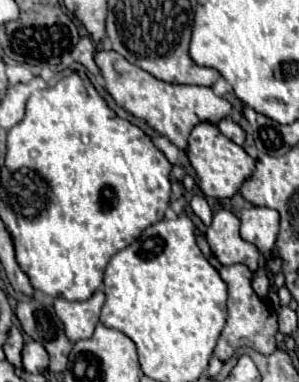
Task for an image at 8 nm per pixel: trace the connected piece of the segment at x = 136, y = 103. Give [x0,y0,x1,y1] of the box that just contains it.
[96,52,230,150]

